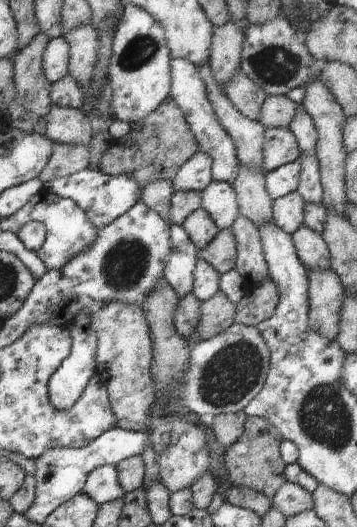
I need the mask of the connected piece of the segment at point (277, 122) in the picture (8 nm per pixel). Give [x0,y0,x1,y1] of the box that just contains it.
[258,95,299,129]

